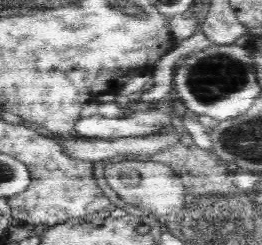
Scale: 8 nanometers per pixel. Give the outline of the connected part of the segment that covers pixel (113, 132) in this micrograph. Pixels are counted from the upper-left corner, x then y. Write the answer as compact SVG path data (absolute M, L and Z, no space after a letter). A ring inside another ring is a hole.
M152 109L147 111L137 111L128 118L120 117L103 117L98 113L91 117L79 118L74 125L74 131L81 138L97 138L97 139L117 139L123 137L145 137L161 134L161 131L171 127L171 110L160 111Z

